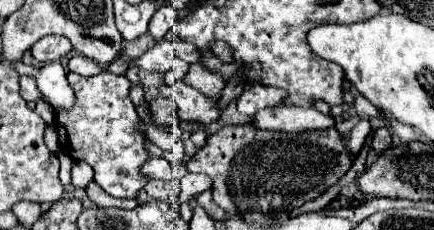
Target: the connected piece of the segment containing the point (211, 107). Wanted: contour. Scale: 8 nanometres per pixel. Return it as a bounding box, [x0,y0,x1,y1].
[164,81,222,123]

